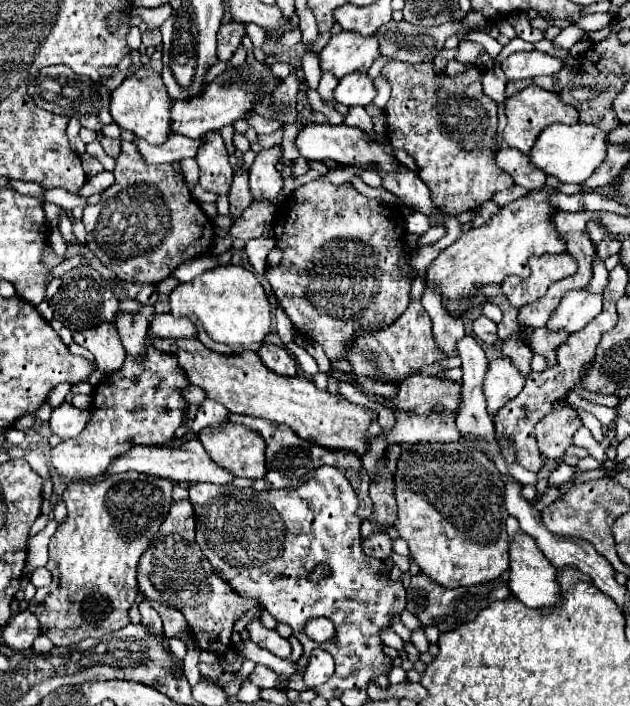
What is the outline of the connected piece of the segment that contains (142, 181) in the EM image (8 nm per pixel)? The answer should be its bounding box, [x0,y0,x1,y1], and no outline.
[84,142,214,284]

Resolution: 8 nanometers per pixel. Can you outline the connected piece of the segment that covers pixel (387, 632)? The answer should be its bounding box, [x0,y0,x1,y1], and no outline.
[380,628,402,650]

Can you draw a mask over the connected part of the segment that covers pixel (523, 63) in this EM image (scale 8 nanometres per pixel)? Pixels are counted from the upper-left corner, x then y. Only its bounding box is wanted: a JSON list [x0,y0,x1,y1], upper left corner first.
[504,52,562,80]

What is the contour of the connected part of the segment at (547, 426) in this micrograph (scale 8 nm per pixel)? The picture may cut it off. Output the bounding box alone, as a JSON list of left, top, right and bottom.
[536,408,582,458]

